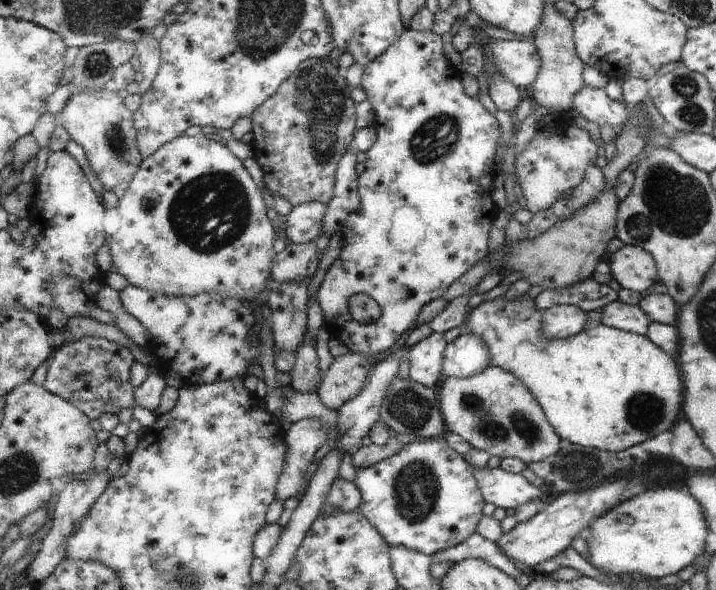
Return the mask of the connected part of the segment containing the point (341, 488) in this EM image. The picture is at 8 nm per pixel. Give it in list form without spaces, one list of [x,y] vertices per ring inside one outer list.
[[[340,476],[333,482],[327,502],[323,506],[322,514],[333,514],[335,510],[353,512],[362,506],[362,492],[355,482],[346,481]]]

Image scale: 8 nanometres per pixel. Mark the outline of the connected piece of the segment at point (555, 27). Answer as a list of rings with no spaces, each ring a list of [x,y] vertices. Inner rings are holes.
[[[543,1],[541,24],[535,30],[532,44],[539,56],[539,69],[535,80],[528,89],[534,106],[542,106],[548,112],[564,112],[571,109],[573,94],[583,88],[583,62],[575,54],[572,26],[563,16],[559,16],[549,2]]]

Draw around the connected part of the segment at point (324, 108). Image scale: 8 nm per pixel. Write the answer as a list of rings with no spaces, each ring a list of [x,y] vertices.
[[[315,58],[303,62],[287,82],[283,82],[279,92],[269,99],[251,116],[254,140],[254,160],[263,172],[264,186],[272,196],[282,196],[291,205],[307,202],[321,202],[329,205],[335,197],[335,182],[339,160],[353,148],[355,135],[355,107],[357,103],[347,94],[347,80],[334,58]]]

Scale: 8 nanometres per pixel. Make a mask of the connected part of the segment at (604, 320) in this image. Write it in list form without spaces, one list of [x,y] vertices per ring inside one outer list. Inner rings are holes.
[[[619,300],[597,309],[597,312],[599,312],[599,324],[640,336],[645,336],[647,326],[651,322],[636,305],[627,305]]]

